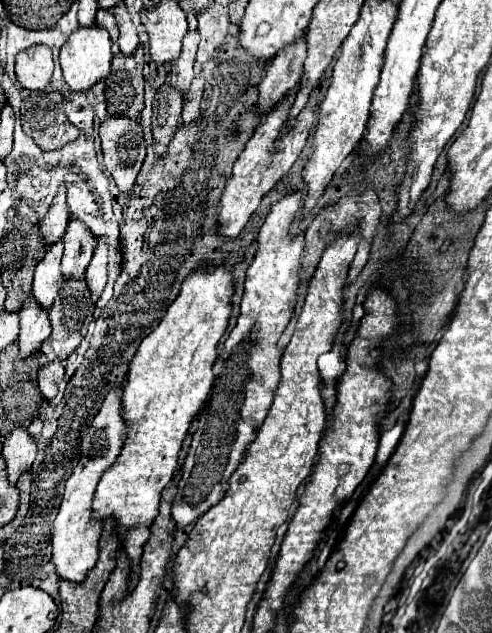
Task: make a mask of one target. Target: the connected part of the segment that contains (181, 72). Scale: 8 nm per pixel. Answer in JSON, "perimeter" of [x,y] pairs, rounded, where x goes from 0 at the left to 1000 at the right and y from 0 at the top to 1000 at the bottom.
{"perimeter":[[[384,47],[372,60],[372,79],[368,88],[348,101],[343,114],[343,133],[356,139],[364,148],[376,148],[384,142],[384,133],[392,126],[392,98],[396,98],[396,82],[404,70],[404,51]]]}

